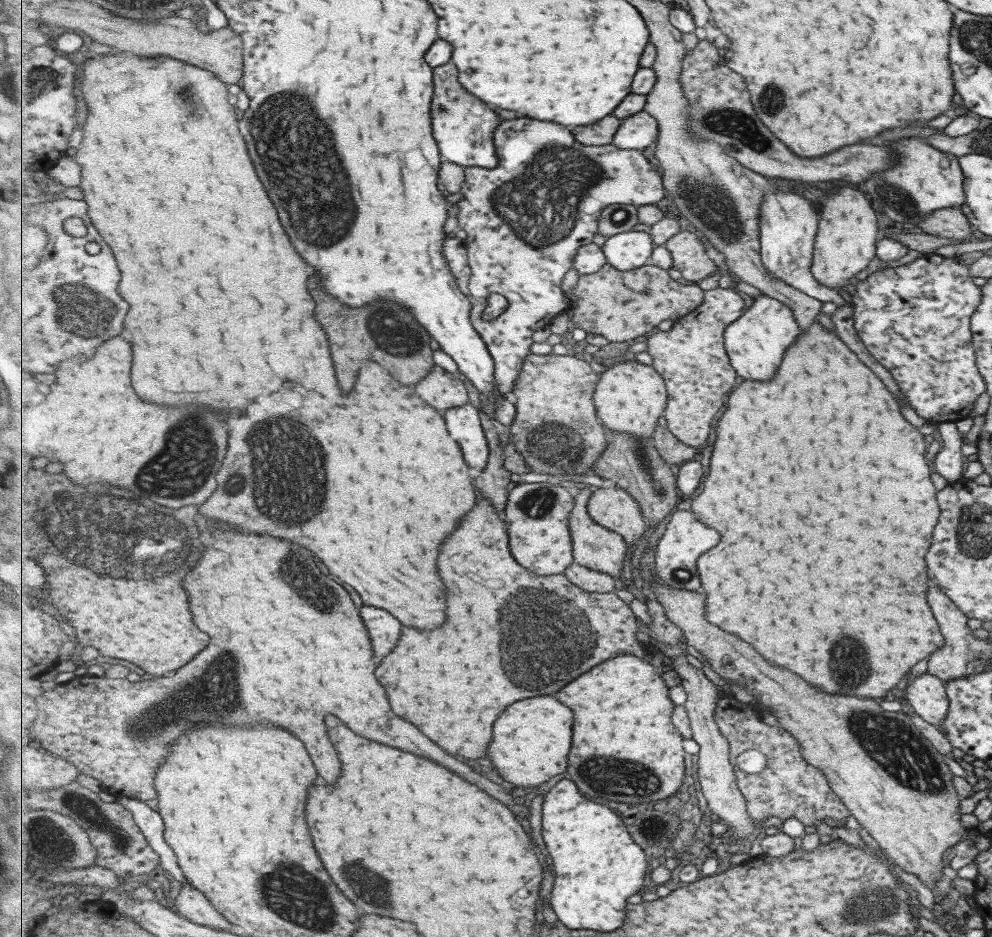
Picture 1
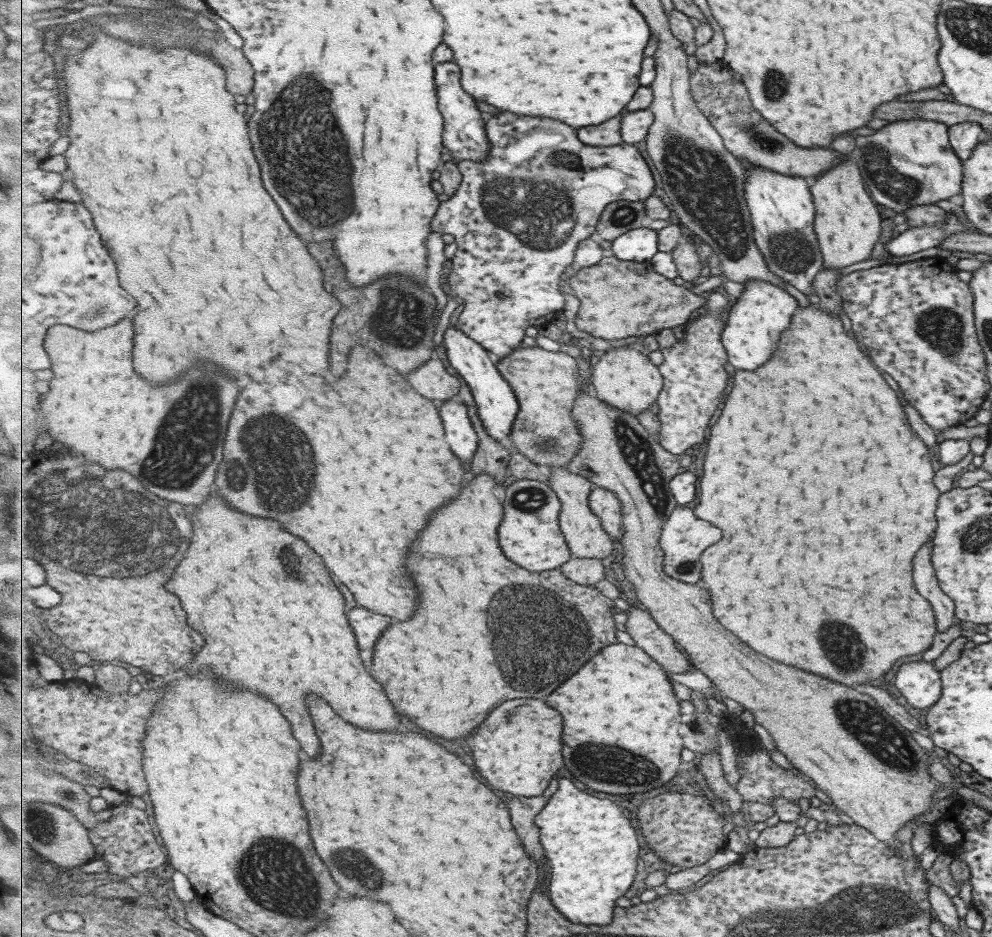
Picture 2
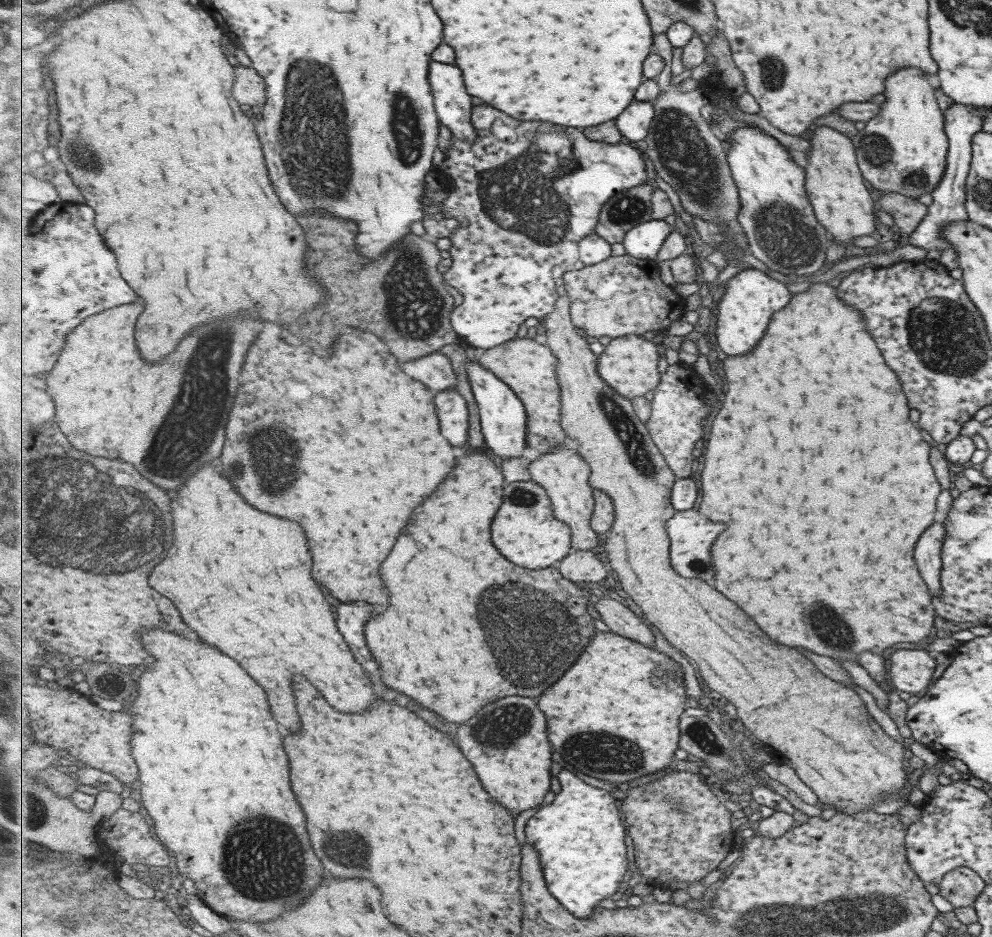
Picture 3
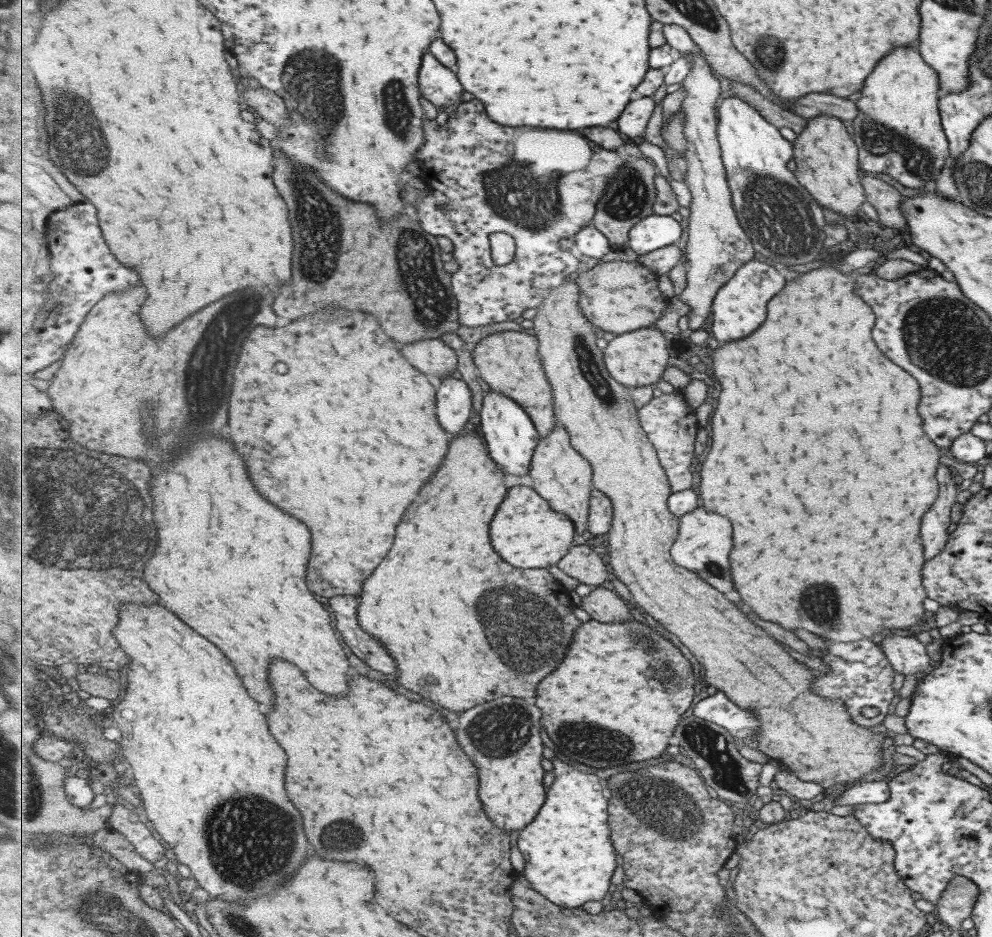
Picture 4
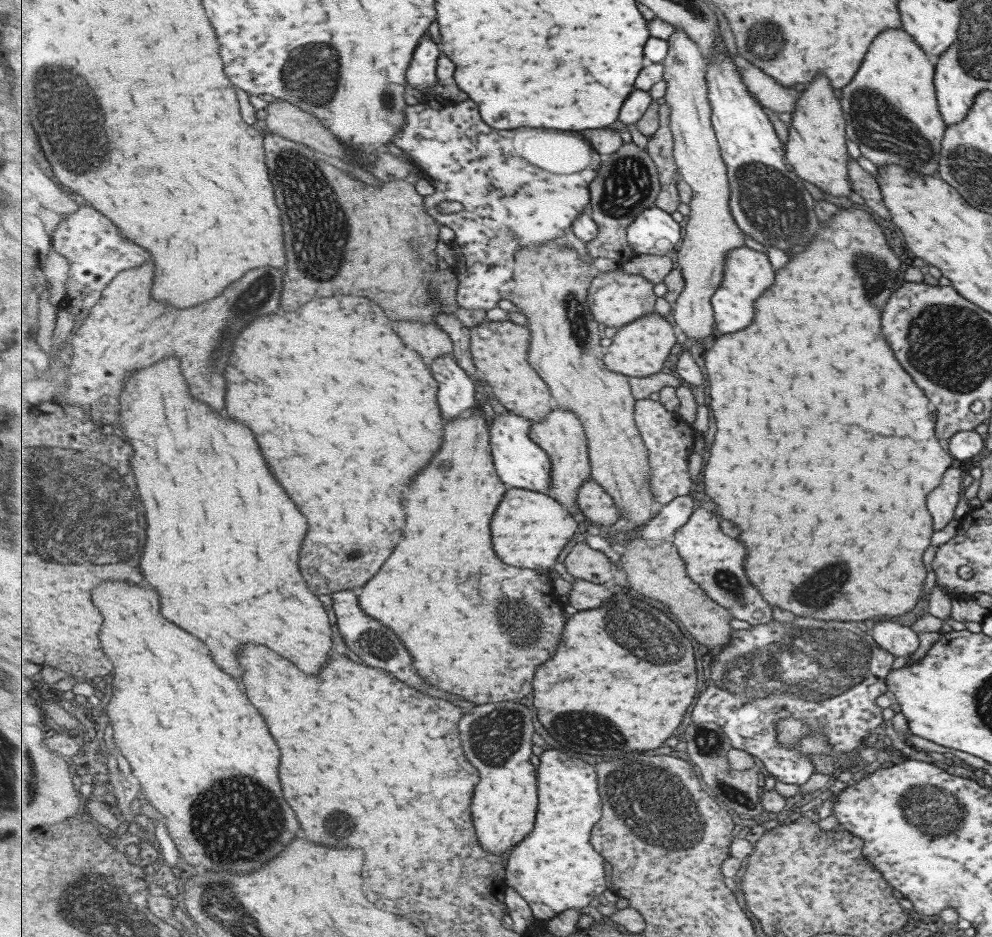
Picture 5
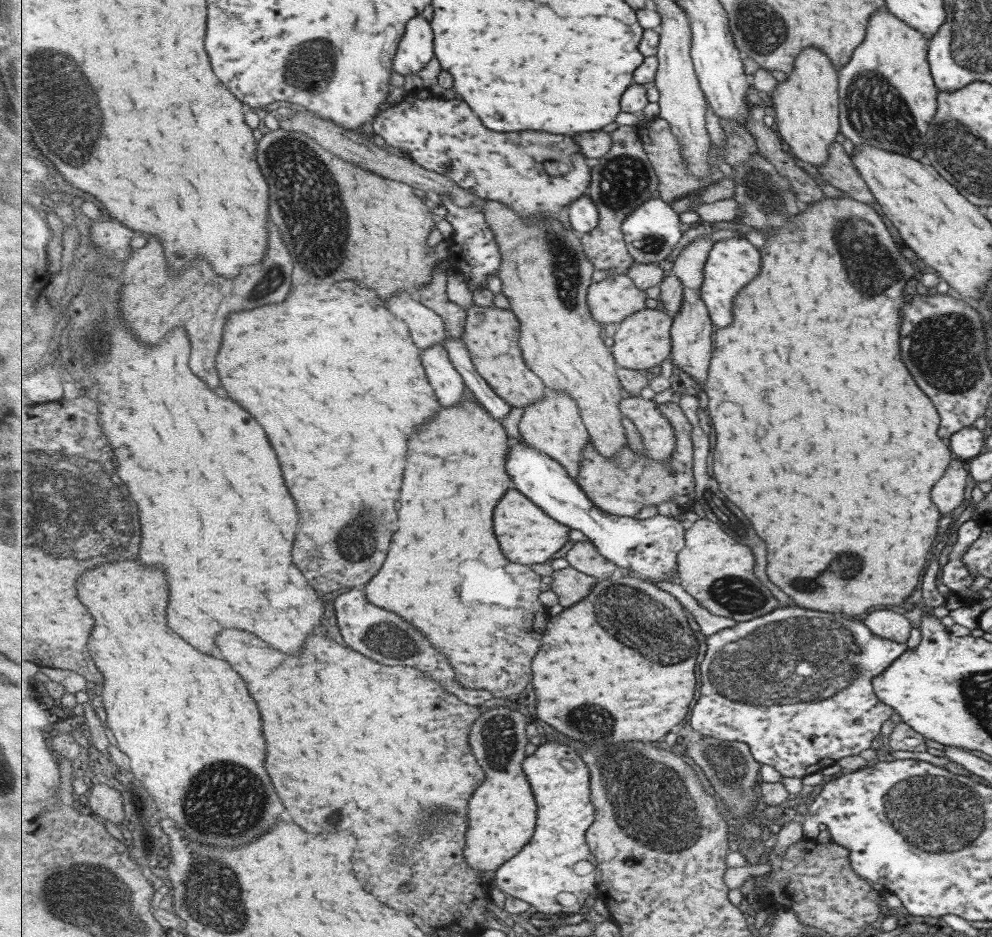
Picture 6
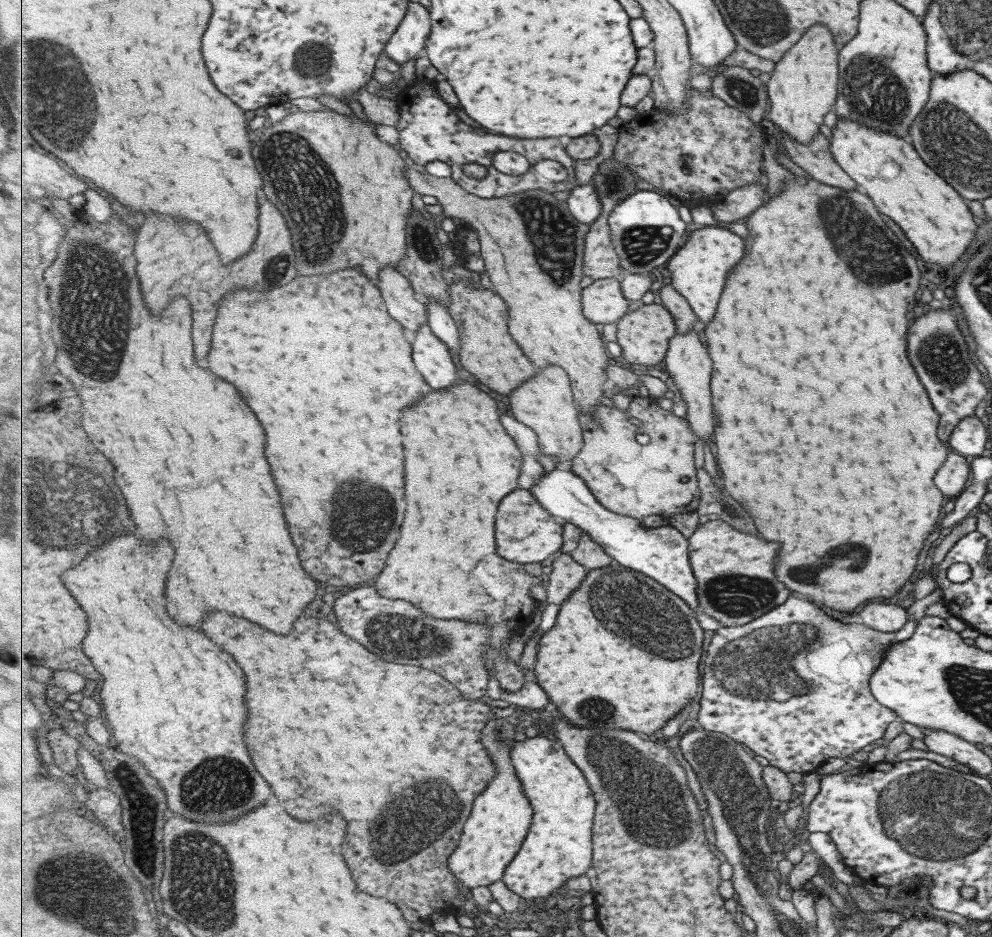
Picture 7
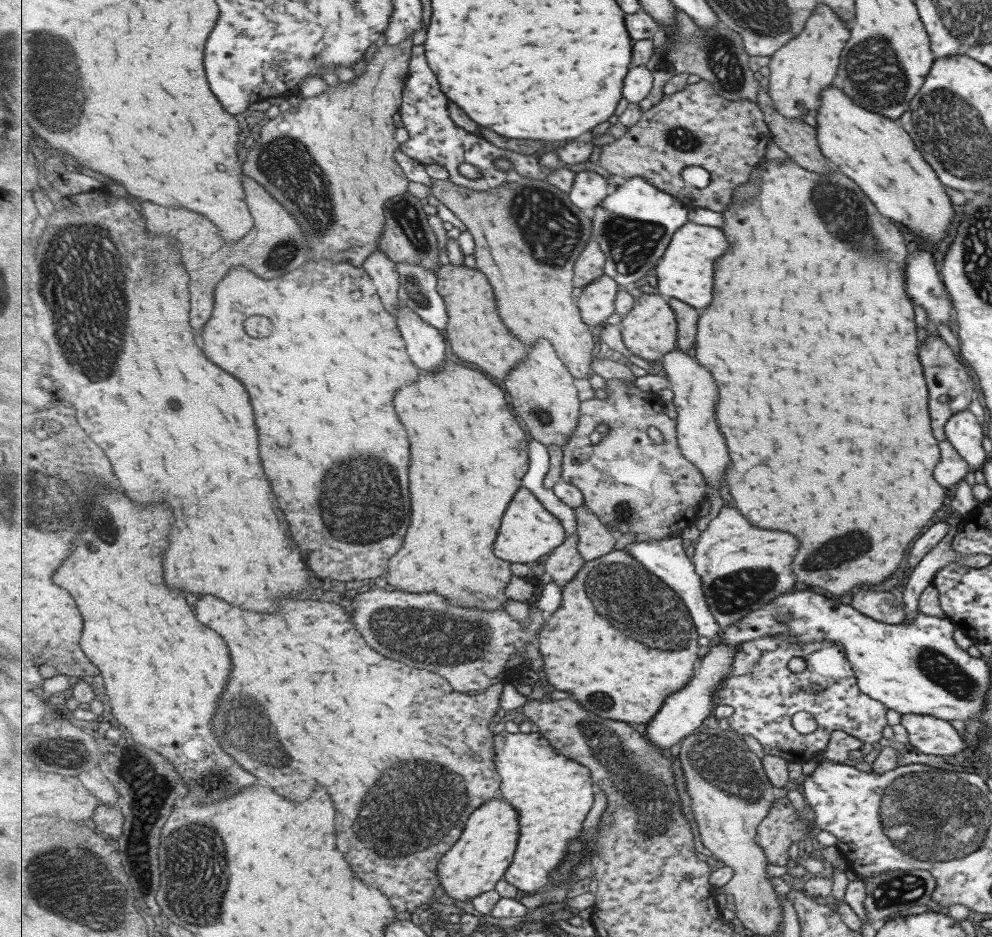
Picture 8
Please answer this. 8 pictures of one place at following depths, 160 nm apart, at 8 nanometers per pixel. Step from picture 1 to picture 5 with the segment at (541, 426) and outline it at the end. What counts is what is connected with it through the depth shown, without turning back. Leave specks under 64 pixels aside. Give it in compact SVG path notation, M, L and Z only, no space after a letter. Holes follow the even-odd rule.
M486 319L470 331L472 357L476 368L492 386L494 397L508 411L525 416L531 421L546 419L555 405L549 385L530 362L531 329L525 325L515 324L510 319Z

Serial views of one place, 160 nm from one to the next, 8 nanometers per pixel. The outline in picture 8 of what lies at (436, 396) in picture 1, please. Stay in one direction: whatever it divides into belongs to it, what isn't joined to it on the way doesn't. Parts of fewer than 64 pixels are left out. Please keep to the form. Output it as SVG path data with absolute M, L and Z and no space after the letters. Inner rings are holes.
M377 251L370 258L368 257L364 266L375 284L379 286L379 296L383 296L383 304L387 304L391 312L397 312L399 305L403 304L399 296L401 274L396 262L391 260L387 253Z

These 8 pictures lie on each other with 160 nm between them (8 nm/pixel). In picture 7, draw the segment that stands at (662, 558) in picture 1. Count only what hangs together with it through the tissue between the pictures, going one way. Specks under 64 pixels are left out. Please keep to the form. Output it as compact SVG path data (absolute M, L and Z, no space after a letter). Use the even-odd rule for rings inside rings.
M713 520L698 527L689 540L690 561L698 577L700 606L723 627L749 624L778 608L790 596L790 590L777 580L775 574L779 544L739 532L723 520Z

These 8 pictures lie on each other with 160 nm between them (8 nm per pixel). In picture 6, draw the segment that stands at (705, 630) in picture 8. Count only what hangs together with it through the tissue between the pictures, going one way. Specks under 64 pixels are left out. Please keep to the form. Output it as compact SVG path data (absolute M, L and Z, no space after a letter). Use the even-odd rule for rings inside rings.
M511 440L507 468L517 489L541 506L551 518L584 532L598 551L619 567L663 582L681 582L677 568L679 553L686 547L688 524L684 519L679 521L673 517L655 515L639 520L605 512L587 496L578 480L558 460L539 452L528 443L523 445ZM674 573L677 573L677 580Z

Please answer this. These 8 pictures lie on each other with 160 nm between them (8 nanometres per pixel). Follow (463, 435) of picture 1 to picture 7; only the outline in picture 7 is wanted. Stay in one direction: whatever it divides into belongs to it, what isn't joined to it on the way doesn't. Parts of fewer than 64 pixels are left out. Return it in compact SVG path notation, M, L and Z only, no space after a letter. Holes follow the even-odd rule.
M429 324L420 326L415 338L415 364L419 372L435 390L449 388L457 380L457 368L451 358L449 346L441 341Z

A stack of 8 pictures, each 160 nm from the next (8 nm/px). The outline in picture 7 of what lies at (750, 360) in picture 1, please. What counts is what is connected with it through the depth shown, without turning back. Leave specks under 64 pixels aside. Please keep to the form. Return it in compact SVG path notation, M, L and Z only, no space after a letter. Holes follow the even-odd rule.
M703 227L689 234L686 242L672 256L670 284L673 284L683 296L687 297L695 312L703 323L709 322L719 306L727 276L731 276L731 268L737 266L745 256L745 242L738 233L721 227Z

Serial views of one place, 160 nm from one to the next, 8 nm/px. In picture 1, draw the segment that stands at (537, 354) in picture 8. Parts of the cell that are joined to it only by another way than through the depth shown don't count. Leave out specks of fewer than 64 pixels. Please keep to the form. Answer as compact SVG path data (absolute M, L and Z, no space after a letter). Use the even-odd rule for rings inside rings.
M573 486L576 497L576 505L570 514L570 529L574 539L574 562L587 568L619 576L623 572L623 562L629 555L627 554L627 542L624 536L618 532L613 532L610 528L597 524L594 517L588 511L591 495L594 488L587 486Z

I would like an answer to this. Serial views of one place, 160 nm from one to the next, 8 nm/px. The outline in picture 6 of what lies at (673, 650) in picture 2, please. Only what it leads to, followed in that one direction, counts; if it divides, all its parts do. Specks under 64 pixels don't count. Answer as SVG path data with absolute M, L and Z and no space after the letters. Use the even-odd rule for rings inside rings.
M571 566L553 572L552 577L547 581L550 588L558 597L558 602L569 608L581 603L592 592L597 583L594 576L581 572Z

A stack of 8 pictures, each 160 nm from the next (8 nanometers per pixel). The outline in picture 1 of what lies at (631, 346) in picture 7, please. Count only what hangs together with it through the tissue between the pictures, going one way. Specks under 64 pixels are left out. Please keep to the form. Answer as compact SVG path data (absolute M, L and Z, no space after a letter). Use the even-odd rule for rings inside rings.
M633 359L615 363L600 376L601 380L594 394L594 404L602 424L607 429L653 440L657 422L661 416L665 416L670 400L662 373L657 372L652 365L645 366Z

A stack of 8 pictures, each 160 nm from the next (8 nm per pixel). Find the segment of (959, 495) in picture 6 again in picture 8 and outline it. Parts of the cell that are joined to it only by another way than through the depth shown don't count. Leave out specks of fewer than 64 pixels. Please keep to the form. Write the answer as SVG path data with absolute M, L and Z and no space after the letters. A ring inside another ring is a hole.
M939 442L939 462L933 468L933 478L949 488L961 482L968 468L966 462L957 454L957 451L947 442Z

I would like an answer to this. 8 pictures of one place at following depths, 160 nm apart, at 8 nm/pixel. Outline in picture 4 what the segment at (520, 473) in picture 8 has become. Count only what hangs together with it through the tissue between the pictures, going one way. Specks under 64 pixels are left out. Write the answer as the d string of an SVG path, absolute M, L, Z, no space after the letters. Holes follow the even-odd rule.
M477 426L469 428L465 438L457 436L455 442L451 444L451 452L447 454L447 460L443 462L443 468L439 468L439 472L427 482L427 488L423 488L423 492L419 492L419 500L415 500L415 504L411 504L411 508L407 510L407 516L405 516L403 524L399 526L399 536L397 536L395 548L391 548L391 556L387 556L387 560L383 560L383 564L375 570L375 576L371 576L371 580L367 580L363 594L359 599L359 624L367 632L381 639L381 642L389 648L389 652L395 656L399 666L398 670L401 672L397 682L401 682L409 690L415 690L415 692L423 694L428 700L433 700L433 702L453 712L471 710L474 706L495 700L496 697L531 698L531 696L535 696L537 684L545 676L549 676L549 670L555 670L559 666L559 662L563 660L563 656L565 656L565 652L567 652L567 648L573 640L573 634L576 634L578 628L583 624L573 614L575 606L569 598L569 590L562 587L547 568L521 570L521 568L507 564L493 550L493 544L491 544L491 538L489 538L489 528L491 528L491 522L497 514L497 508L503 504L503 500L510 490L503 484L505 473L501 466L494 461L494 457L490 455L486 441Z

